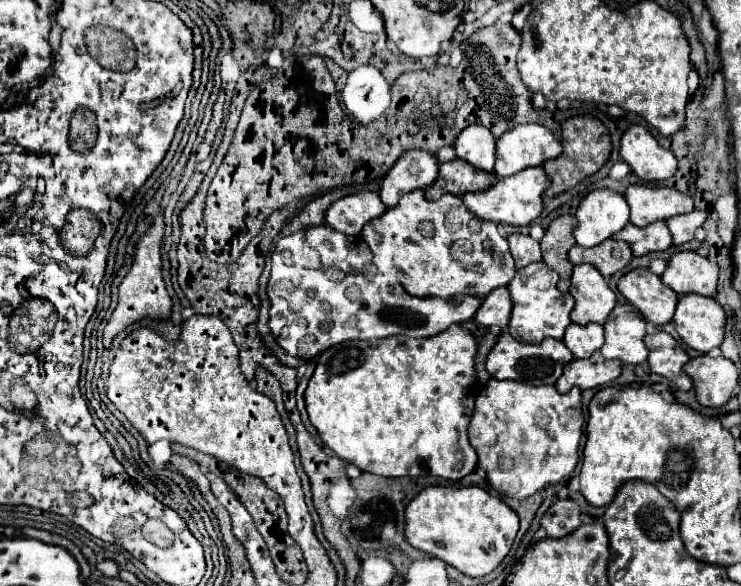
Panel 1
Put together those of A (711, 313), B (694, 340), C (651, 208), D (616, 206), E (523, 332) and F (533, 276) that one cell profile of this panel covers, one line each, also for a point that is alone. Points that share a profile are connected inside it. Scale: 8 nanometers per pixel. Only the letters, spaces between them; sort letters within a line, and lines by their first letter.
A B
C
D
E F

